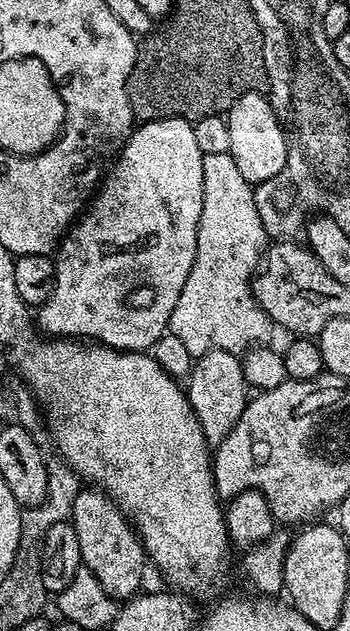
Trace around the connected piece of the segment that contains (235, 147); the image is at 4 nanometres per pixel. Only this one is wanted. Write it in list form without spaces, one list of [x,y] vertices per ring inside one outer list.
[[[263,91],[242,94],[242,98],[238,98],[238,102],[234,102],[234,106],[230,106],[226,119],[230,130],[230,150],[228,152],[234,158],[234,163],[237,164],[242,178],[246,178],[246,182],[255,186],[277,176],[282,170],[282,166],[286,166],[288,139],[284,136],[283,124],[278,122],[278,118],[274,114],[271,99]]]

